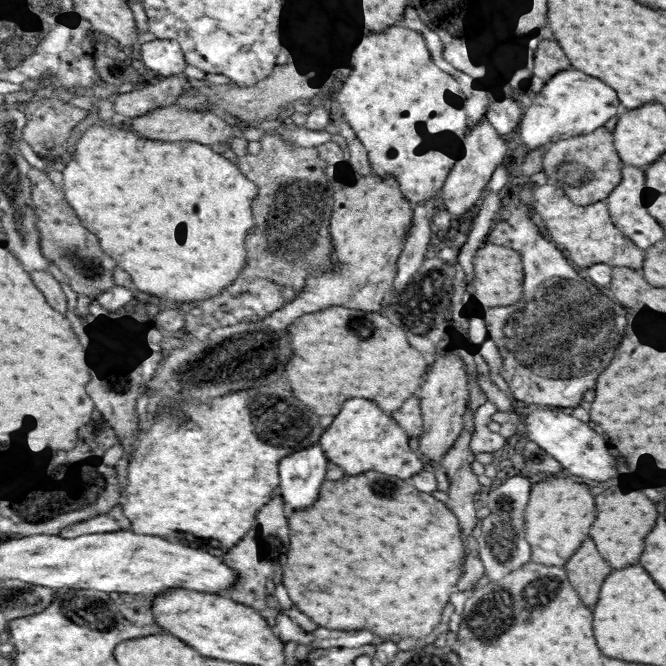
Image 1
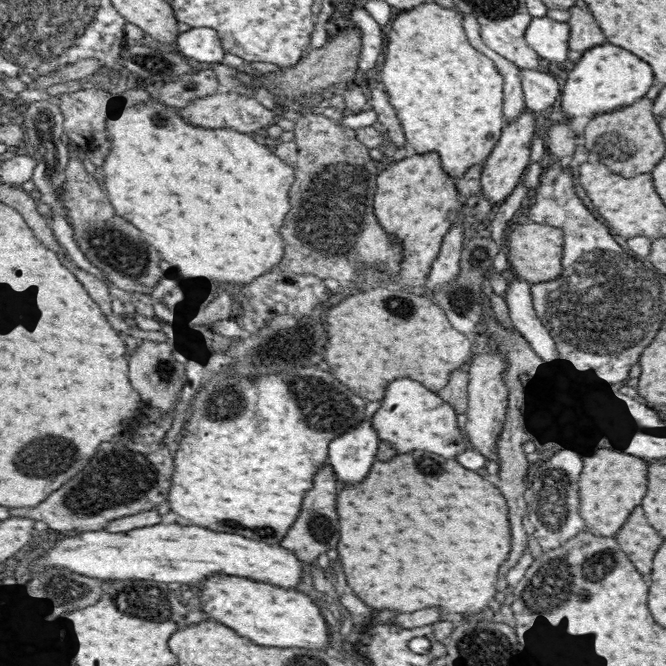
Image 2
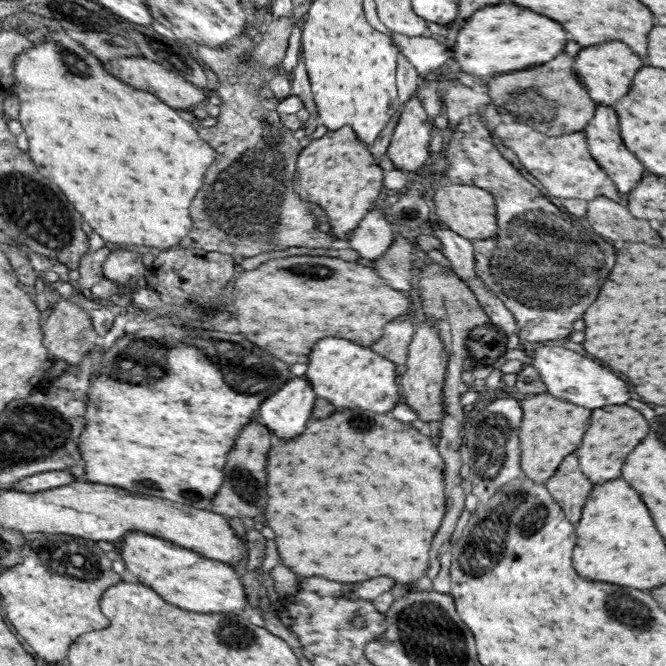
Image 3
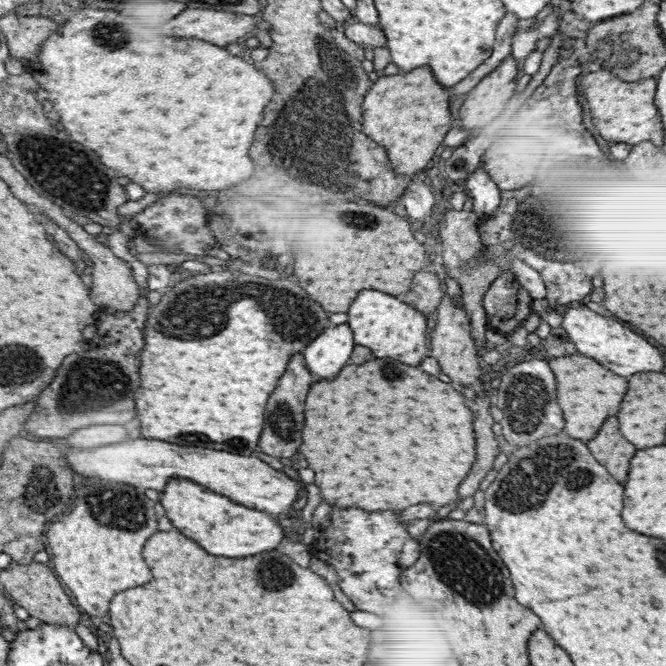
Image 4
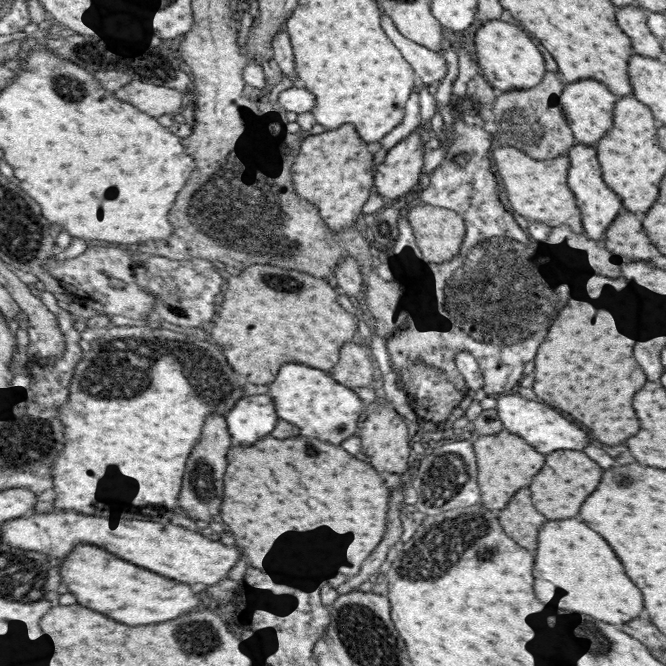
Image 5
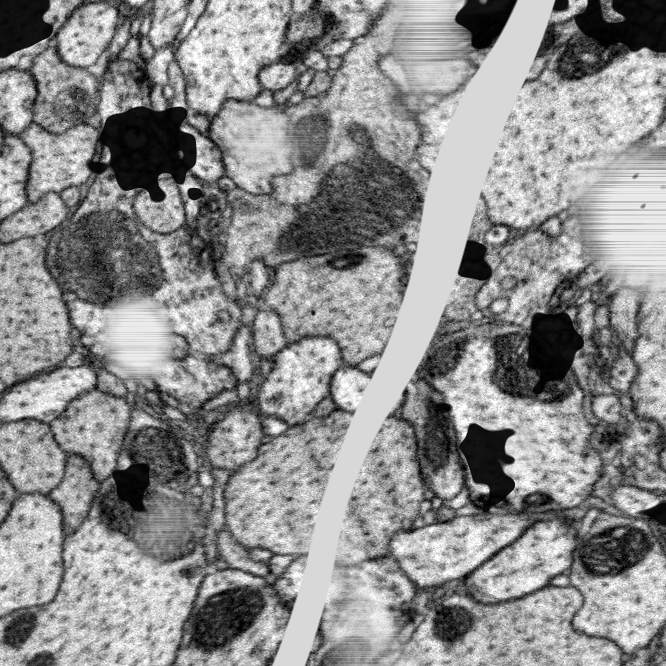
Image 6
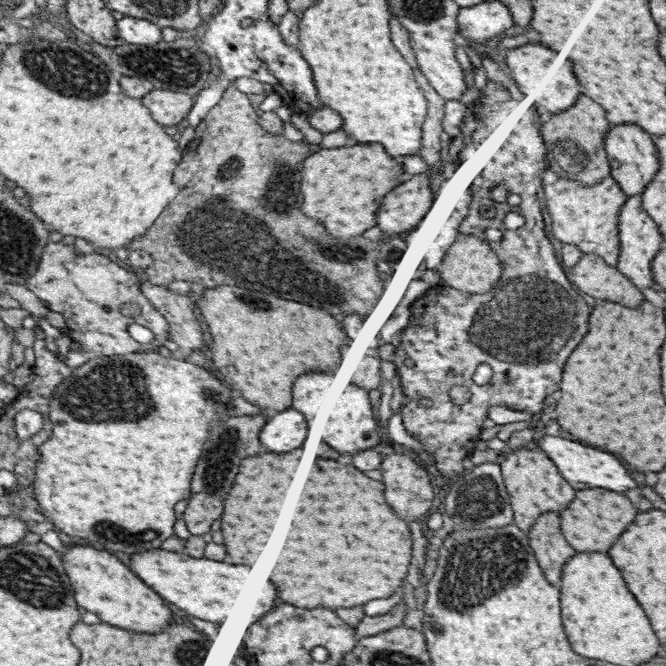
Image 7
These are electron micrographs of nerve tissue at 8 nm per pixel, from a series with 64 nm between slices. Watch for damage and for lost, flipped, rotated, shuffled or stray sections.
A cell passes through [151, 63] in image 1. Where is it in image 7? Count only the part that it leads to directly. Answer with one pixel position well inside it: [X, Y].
[133, 31]

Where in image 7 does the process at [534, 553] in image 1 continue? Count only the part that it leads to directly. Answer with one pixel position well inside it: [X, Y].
[532, 484]

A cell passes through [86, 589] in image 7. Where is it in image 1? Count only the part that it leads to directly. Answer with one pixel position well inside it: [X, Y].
[217, 628]

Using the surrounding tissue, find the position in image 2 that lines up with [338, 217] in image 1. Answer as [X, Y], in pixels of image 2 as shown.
[379, 201]

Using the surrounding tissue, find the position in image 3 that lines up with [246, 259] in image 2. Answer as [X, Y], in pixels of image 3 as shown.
[162, 231]

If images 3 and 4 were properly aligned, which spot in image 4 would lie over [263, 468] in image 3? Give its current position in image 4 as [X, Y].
[303, 414]

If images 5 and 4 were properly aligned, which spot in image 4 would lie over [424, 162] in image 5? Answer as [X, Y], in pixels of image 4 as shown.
[512, 95]

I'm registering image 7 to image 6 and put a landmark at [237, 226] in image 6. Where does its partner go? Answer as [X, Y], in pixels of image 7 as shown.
[368, 276]

